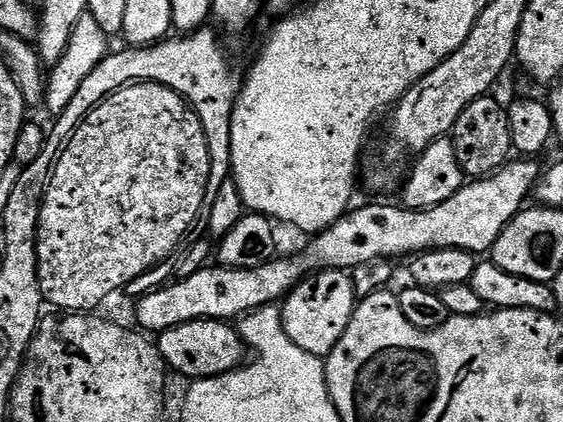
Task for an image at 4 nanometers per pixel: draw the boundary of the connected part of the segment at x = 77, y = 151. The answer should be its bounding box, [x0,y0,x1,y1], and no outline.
[37,81,211,314]

